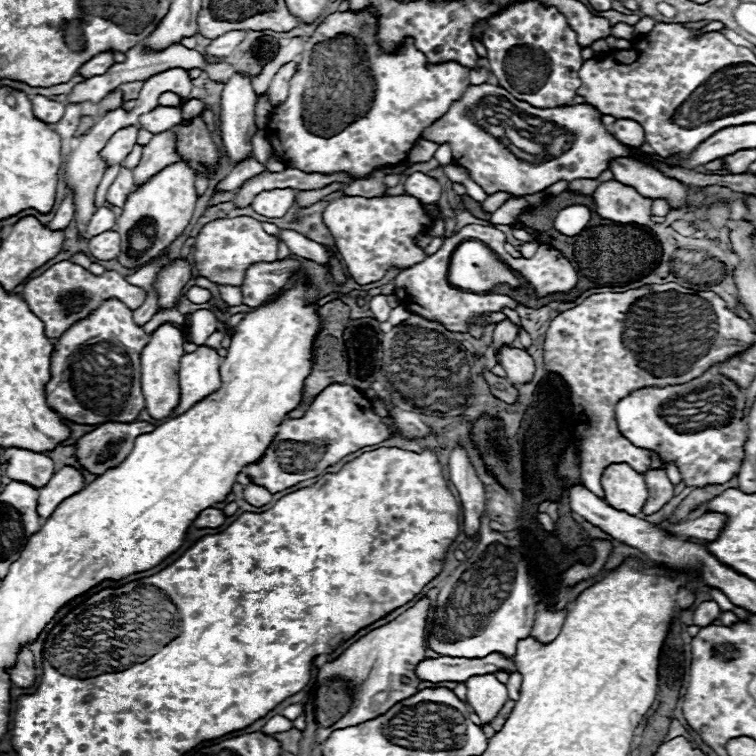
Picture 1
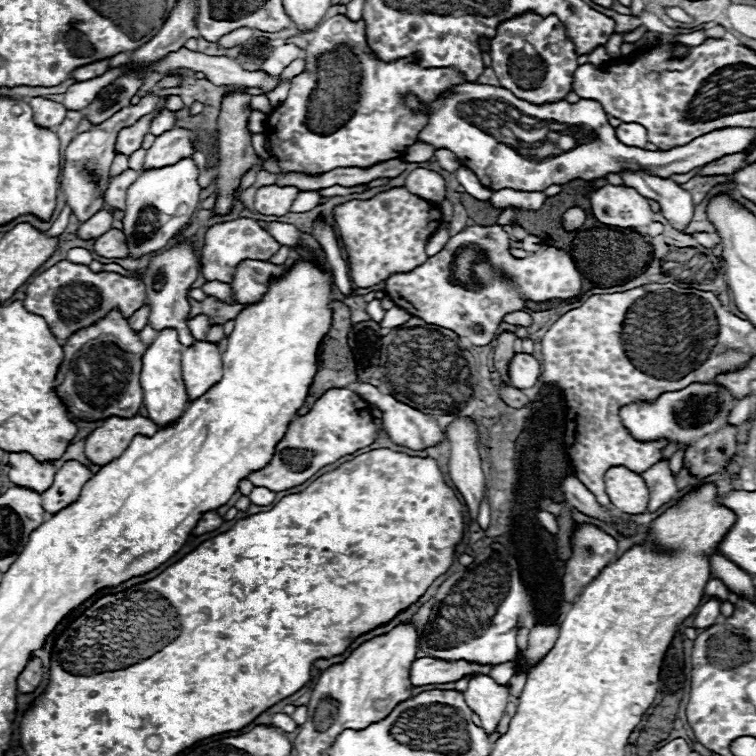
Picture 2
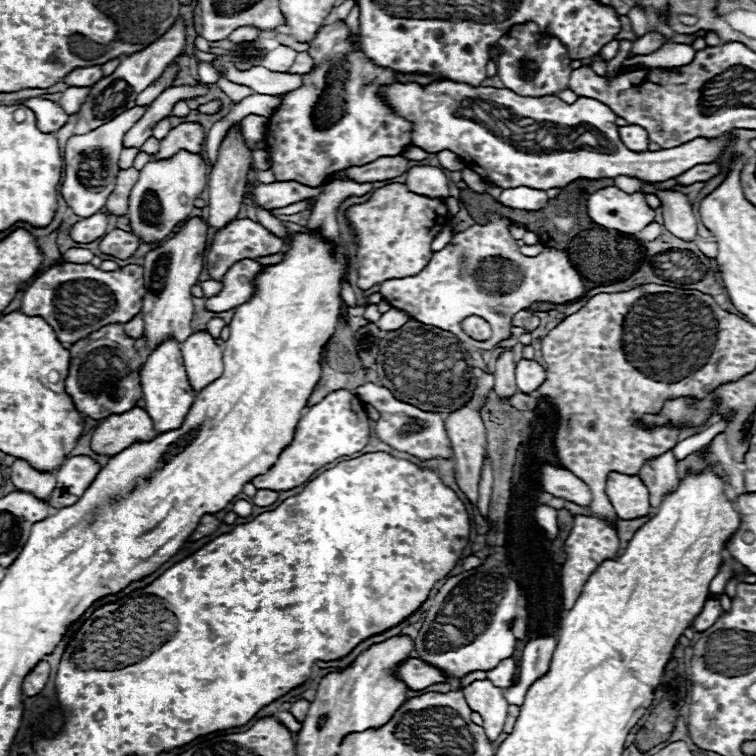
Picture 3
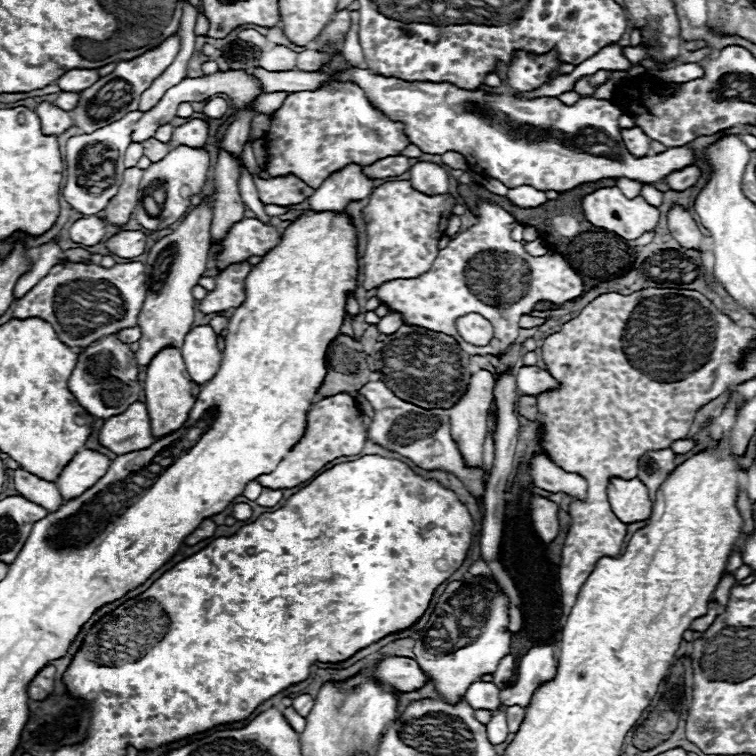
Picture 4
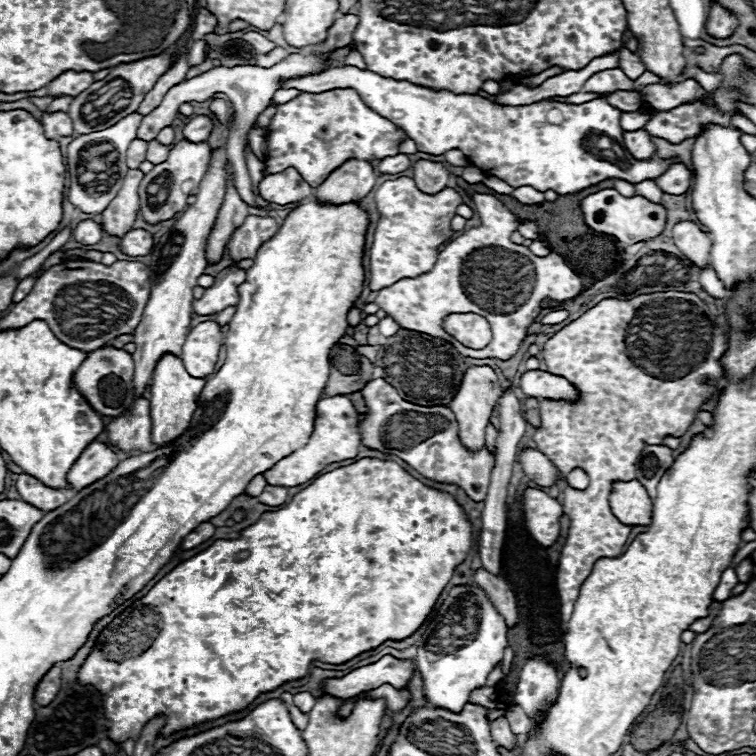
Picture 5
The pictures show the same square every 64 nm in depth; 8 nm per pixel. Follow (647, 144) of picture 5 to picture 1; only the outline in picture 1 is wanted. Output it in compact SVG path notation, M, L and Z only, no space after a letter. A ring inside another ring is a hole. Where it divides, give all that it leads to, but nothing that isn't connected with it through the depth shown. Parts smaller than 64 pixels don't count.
M616 120L612 132L618 140L622 140L622 144L630 144L634 148L640 148L646 142L644 128L634 120Z

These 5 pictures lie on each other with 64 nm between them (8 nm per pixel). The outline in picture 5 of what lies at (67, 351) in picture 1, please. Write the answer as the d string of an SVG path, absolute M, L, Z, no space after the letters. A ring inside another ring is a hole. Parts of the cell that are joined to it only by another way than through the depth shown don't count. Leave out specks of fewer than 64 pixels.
M104 346L86 356L86 364L82 364L82 368L78 368L78 372L74 374L74 384L78 384L78 390L82 392L82 396L86 396L86 400L90 400L90 406L98 414L120 416L128 410L128 406L134 400L132 376L134 376L132 354L116 350L112 346Z

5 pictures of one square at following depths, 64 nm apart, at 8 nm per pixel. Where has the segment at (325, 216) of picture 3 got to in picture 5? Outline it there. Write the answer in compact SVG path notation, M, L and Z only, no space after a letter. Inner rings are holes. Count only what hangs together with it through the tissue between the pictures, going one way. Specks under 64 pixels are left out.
M348 160L336 168L318 188L316 198L328 204L346 204L364 198L376 184L372 162Z

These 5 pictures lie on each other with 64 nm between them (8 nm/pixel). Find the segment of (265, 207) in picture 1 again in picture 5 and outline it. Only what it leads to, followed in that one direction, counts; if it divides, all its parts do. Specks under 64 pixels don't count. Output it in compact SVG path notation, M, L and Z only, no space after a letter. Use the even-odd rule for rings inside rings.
M286 168L276 174L266 174L258 184L260 196L274 204L292 204L304 200L304 180L294 168Z

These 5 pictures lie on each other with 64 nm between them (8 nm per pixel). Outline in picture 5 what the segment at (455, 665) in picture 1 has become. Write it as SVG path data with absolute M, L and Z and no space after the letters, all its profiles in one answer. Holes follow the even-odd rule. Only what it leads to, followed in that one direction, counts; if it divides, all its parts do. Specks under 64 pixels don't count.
M384 656L380 662L352 670L342 678L328 678L324 682L322 694L330 694L334 698L352 698L360 692L378 688L382 684L404 688L408 686L412 672L414 672L412 660L398 660L392 656Z

